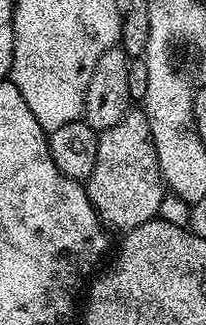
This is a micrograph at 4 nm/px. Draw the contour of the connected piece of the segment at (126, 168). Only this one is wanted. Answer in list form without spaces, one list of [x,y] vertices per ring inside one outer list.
[[[141,109],[126,111],[124,117],[112,125],[112,129],[99,134],[98,141],[95,168],[84,186],[103,224],[125,233],[150,219],[159,218],[164,184],[146,114]]]

